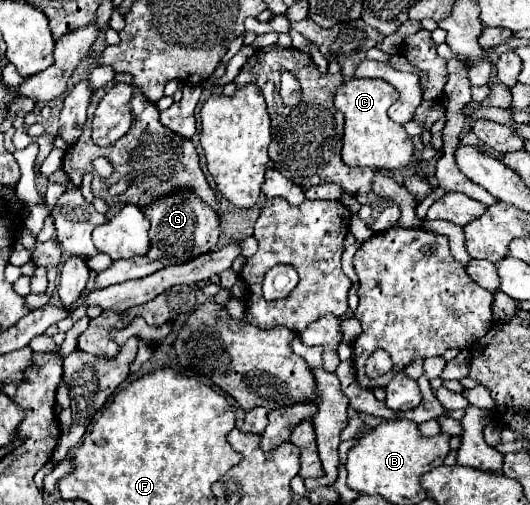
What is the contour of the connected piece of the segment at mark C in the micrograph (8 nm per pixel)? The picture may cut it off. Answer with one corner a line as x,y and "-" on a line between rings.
351,78
345,84
341,84
341,88
337,88
337,92
335,92
335,108
339,112
343,112
343,116
345,116
341,160
347,166
369,166
369,168
379,168
379,170
397,170
397,168
403,168
403,166
409,164
409,160
413,156
413,144
409,142
409,136
403,130
403,126
395,124
387,116
389,106
397,98
399,98
397,90
391,84
387,84
385,80
379,80
379,78

